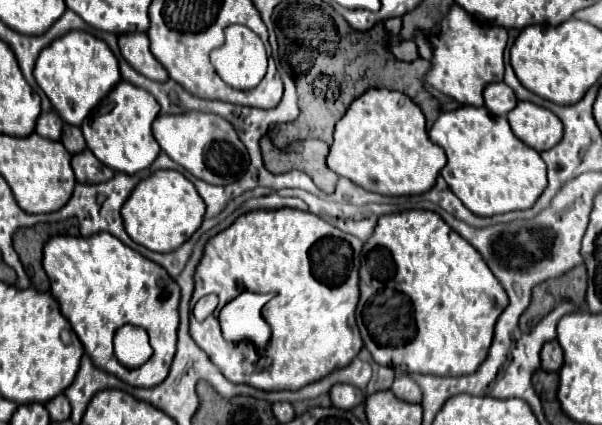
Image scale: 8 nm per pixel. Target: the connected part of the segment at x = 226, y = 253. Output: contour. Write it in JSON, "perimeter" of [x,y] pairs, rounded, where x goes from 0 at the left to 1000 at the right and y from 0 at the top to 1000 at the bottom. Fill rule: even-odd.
{"perimeter":[[[462,489],[462,494],[422,494],[422,499],[412,499],[412,504],[402,504],[385,532],[379,532],[375,541],[369,541],[365,551],[352,555],[342,579],[339,579],[339,598],[336,598],[336,612],[329,616],[326,626],[326,640],[322,640],[322,692],[319,692],[319,715],[322,715],[322,701],[336,701],[342,692],[359,692],[362,696],[362,725],[352,744],[346,744],[342,753],[329,758],[319,739],[316,739],[316,791],[322,795],[322,805],[346,833],[346,842],[369,871],[369,880],[389,899],[389,904],[412,904],[412,908],[422,908],[422,913],[432,913],[432,918],[495,918],[515,899],[525,899],[532,889],[538,889],[542,880],[555,875],[558,866],[568,866],[568,861],[578,861],[585,852],[585,842],[598,828],[601,819],[601,795],[598,795],[598,781],[595,781],[595,767],[591,767],[591,748],[588,748],[588,729],[591,729],[591,715],[595,715],[595,626],[598,626],[598,588],[601,588],[601,565],[588,560],[585,551],[575,551],[561,536],[555,536],[551,527],[545,527],[542,518],[535,518],[532,508],[522,508],[515,499],[498,499],[498,494],[485,494],[485,489]],[[392,659],[402,659],[409,668],[409,682],[419,682],[419,687],[432,687],[432,692],[455,692],[455,701],[442,715],[439,725],[439,748],[442,758],[449,762],[449,776],[452,776],[452,791],[449,791],[449,809],[442,809],[442,819],[429,824],[429,819],[415,819],[415,809],[382,809],[375,805],[375,795],[369,791],[365,772],[362,772],[362,734],[372,725],[372,715],[379,715],[385,706],[385,696],[392,696],[392,678],[389,678],[389,664]]]}

